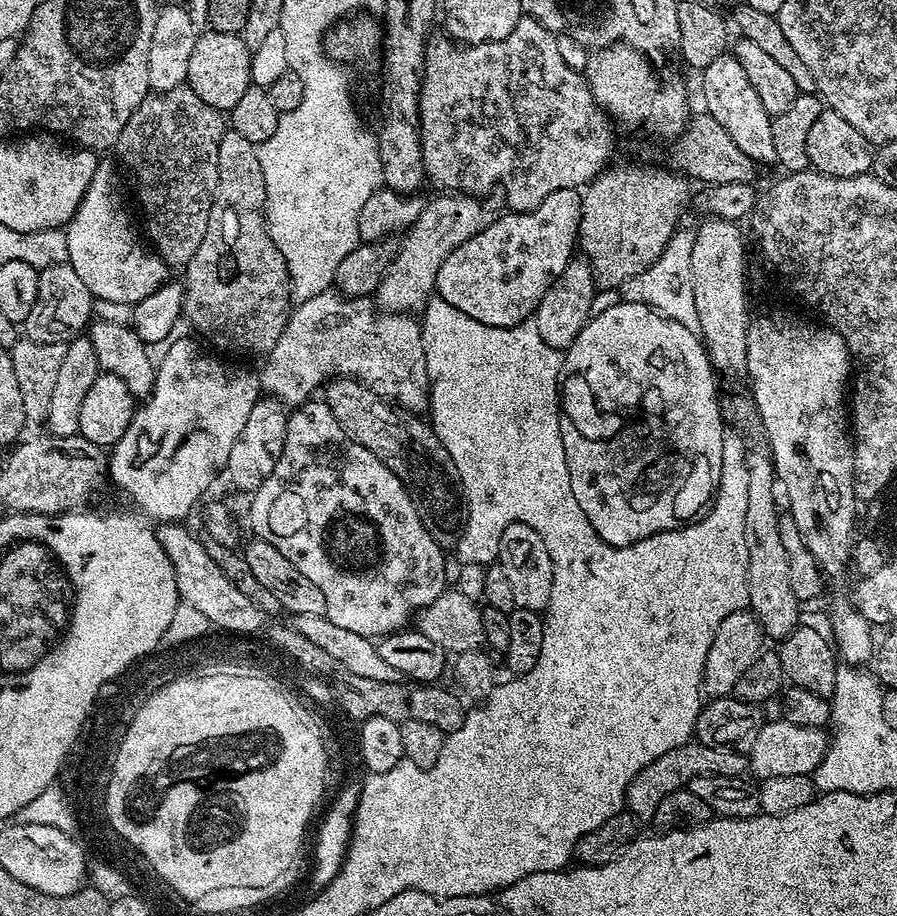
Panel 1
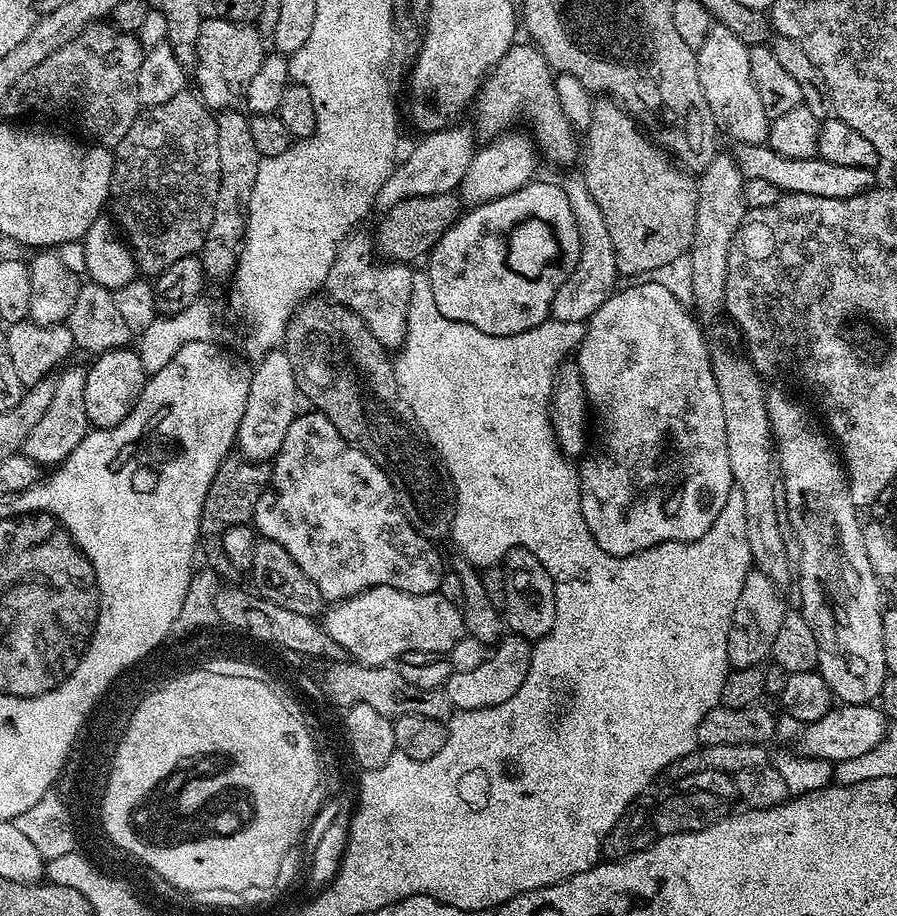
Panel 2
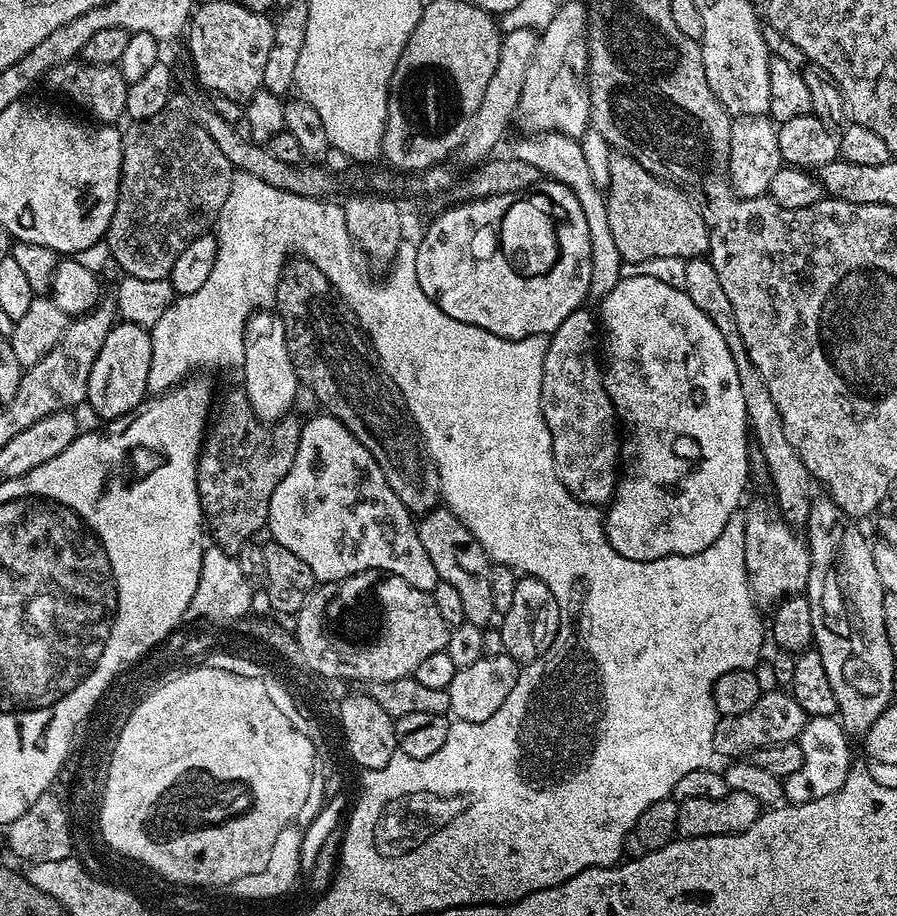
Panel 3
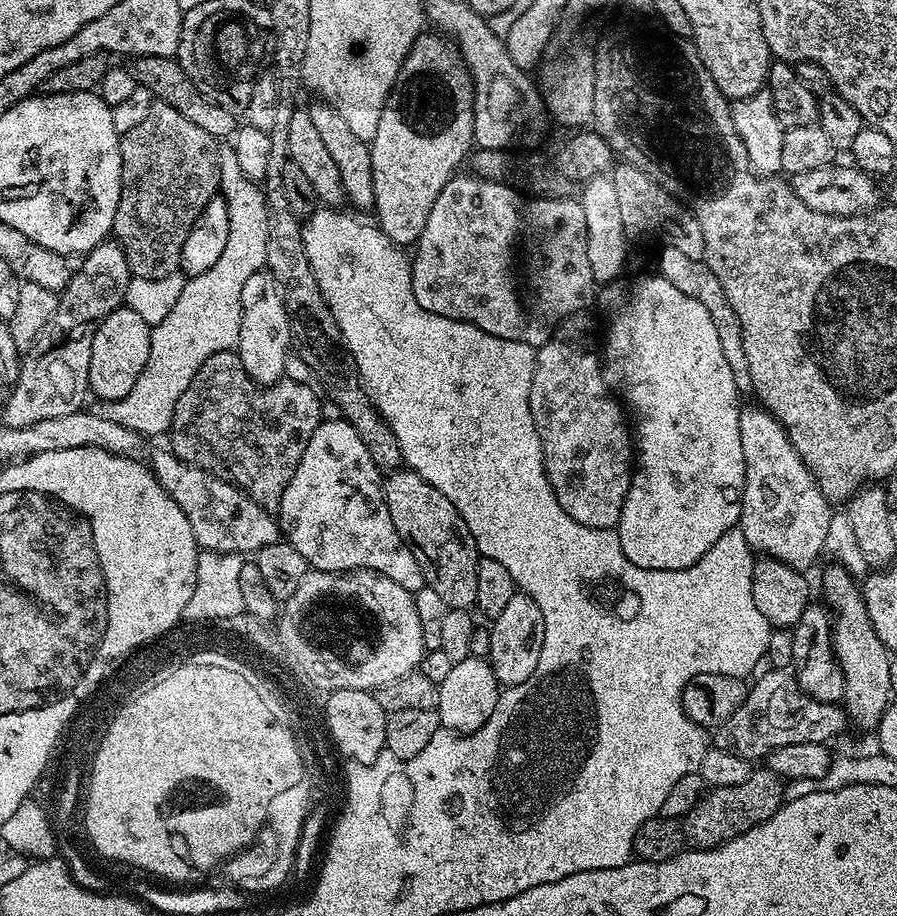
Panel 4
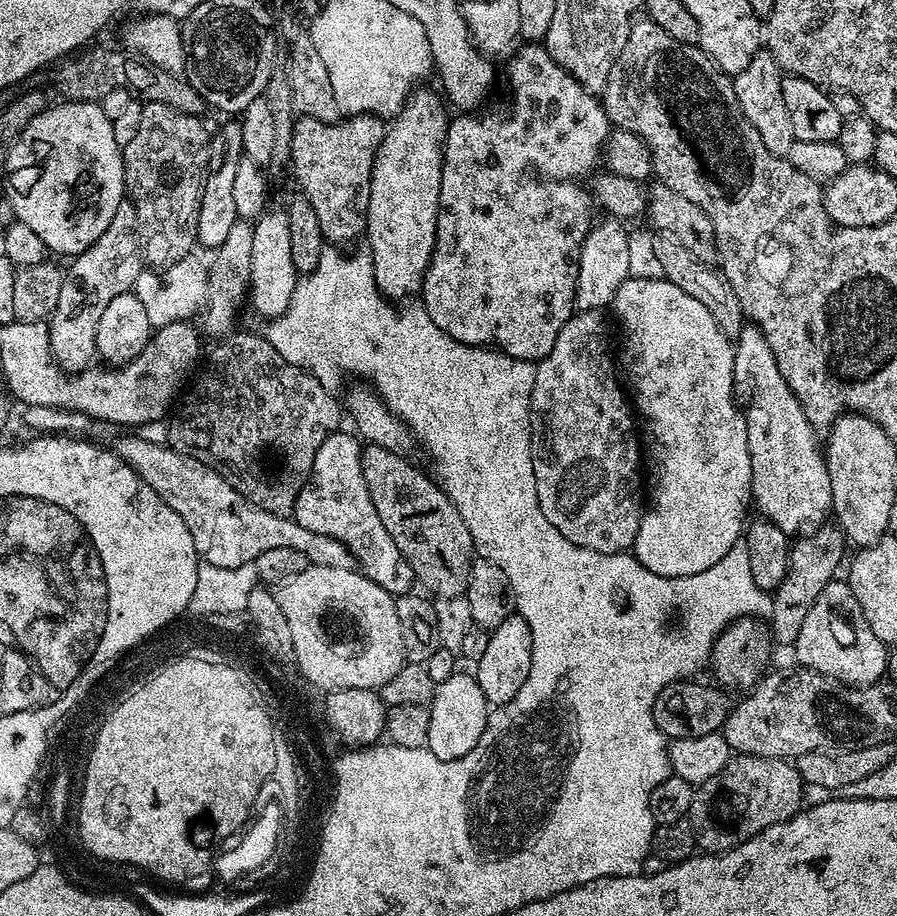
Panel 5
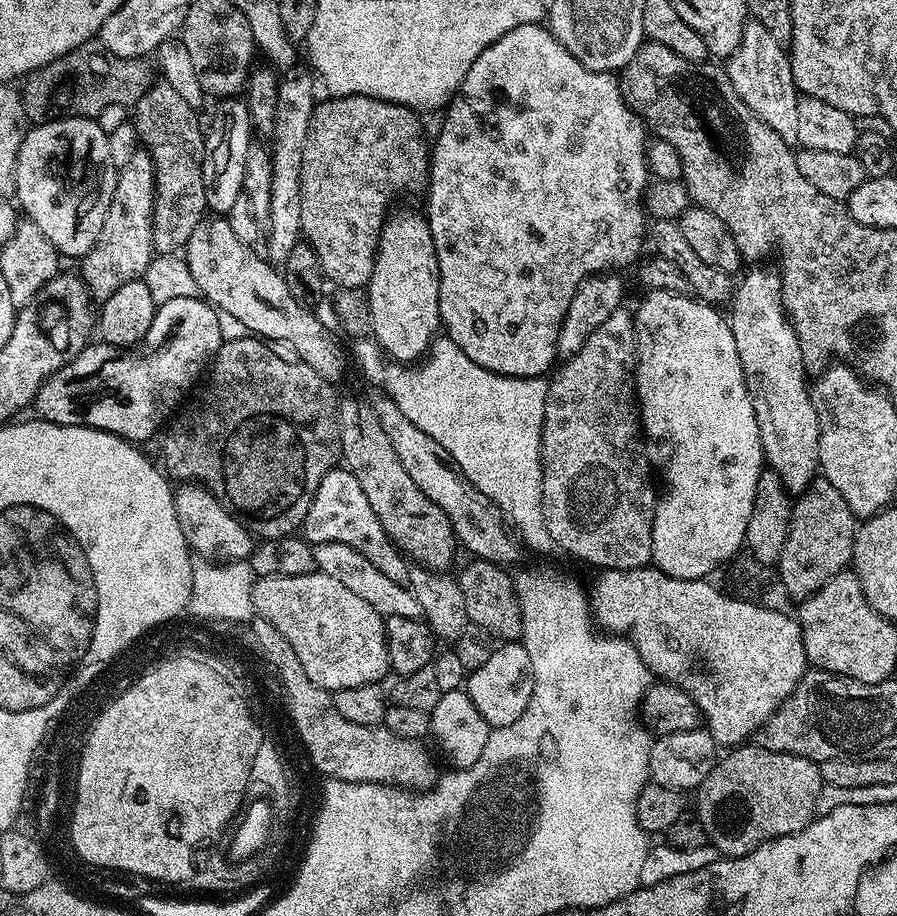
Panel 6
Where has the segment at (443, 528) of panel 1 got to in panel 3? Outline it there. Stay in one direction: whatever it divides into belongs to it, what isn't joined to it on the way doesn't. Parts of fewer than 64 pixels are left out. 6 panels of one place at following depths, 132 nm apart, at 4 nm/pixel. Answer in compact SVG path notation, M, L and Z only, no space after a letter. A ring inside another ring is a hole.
M292 258L280 271L274 308L284 321L297 381L312 391L313 398L327 415L338 418L370 450L374 462L386 474L390 490L398 494L409 512L431 512L442 500L440 475L428 459L400 391L380 367L361 325L348 317L350 309L341 293L333 288L318 266L303 258Z

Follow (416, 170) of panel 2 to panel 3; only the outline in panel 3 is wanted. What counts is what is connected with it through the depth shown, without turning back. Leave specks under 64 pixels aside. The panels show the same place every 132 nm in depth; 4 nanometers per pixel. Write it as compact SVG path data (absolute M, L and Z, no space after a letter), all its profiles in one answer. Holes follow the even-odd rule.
M518 29L512 33L503 33L498 50L498 66L494 66L494 74L486 86L486 94L482 94L482 106L474 114L472 123L468 125L468 133L458 149L458 156L475 166L491 157L496 143L504 134L508 122L517 115L522 96L522 81L526 78L526 66L530 66L530 58L536 49L537 33L533 29Z

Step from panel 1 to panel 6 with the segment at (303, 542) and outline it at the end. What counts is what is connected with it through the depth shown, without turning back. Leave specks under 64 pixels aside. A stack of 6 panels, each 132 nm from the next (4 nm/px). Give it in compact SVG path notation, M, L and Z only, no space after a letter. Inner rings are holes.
M347 458L330 461L322 474L318 474L310 502L306 502L303 528L308 540L344 539L352 543L358 554L370 558L370 562L374 562L374 566L378 566L378 570L386 574L386 578L394 578L396 584L408 584L409 561L392 543L386 530L382 530L382 522L378 522L378 514L374 514L370 498L366 498L362 486L358 486L354 466L350 466Z

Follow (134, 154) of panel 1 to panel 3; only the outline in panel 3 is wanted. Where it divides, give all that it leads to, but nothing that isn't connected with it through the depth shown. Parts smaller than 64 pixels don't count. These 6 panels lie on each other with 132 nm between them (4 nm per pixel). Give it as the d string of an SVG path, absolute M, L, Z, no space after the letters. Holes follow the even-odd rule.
M166 107L154 114L154 118L137 120L131 127L122 136L124 149L120 167L120 197L116 199L116 209L106 239L115 267L120 267L123 275L167 280L178 254L182 254L182 250L186 250L194 238L205 235L215 225L222 202L226 202L226 194L230 194L234 169L218 150L213 138L191 120L184 108Z

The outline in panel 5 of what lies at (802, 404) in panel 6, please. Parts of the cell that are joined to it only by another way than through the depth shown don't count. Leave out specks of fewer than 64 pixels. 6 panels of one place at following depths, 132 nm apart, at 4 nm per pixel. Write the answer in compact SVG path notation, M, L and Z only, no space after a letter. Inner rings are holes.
M745 326L739 338L734 341L734 370L732 371L733 393L742 401L742 411L746 422L746 438L750 450L750 470L752 471L752 500L760 507L759 515L774 522L789 538L799 537L821 527L824 519L829 519L832 510L832 491L828 462L822 451L822 444L816 441L817 429L813 428L794 390L778 370L774 360L774 350L766 342L762 330L755 326Z

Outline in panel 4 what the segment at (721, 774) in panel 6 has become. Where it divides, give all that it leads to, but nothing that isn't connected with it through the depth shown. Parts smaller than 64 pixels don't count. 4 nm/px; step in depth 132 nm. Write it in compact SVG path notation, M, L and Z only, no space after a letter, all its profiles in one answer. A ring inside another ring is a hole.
M767 766L757 767L738 786L722 786L705 791L704 796L682 818L684 839L693 849L716 848L746 834L754 826L766 822L785 803L785 781L775 776Z

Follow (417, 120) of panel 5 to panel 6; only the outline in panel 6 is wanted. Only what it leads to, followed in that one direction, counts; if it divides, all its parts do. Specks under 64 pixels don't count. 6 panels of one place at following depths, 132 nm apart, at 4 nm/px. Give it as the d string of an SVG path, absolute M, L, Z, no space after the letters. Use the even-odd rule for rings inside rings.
M395 212L385 219L380 232L374 270L366 285L366 320L372 323L372 336L389 361L416 362L437 339L441 327L438 258L425 213Z

